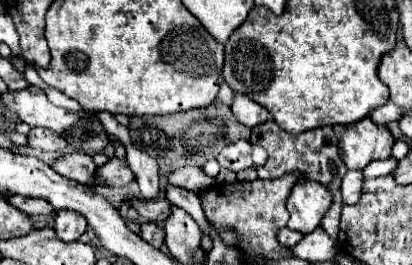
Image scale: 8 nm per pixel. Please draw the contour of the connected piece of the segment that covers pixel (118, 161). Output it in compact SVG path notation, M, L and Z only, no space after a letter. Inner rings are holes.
M111 158L105 166L99 166L93 176L93 186L127 186L135 180L131 168L123 158Z

